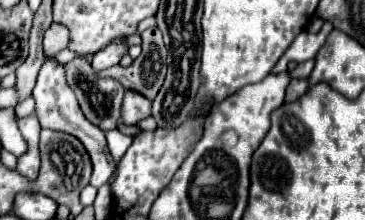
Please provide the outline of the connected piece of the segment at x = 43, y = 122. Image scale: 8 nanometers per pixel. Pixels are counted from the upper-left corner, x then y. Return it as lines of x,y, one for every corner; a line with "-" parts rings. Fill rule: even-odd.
46,58
46,62
40,68
40,74
38,74
38,80
36,80
36,86
34,86
32,96
36,100
36,116
40,120
40,126
42,128
50,128
50,130
68,132
68,134
76,136
86,146
86,150
88,150
88,154
92,158
92,164
94,164
94,172
92,172
90,184
94,188
104,186
110,180
110,176
114,174
116,162
114,162
114,158
112,158
112,154
108,150
104,132
98,126
94,126
92,122
88,122
86,116
82,114
80,104
78,104
78,100
74,96
74,90
66,82
64,64
60,64
56,58

